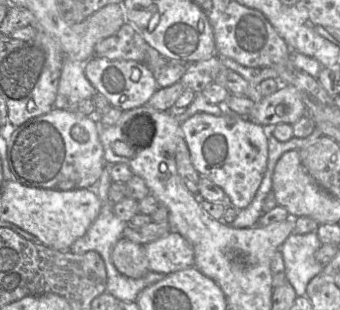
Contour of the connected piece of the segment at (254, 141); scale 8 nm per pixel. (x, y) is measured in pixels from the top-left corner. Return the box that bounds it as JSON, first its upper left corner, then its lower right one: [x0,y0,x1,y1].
[181,113,268,209]

